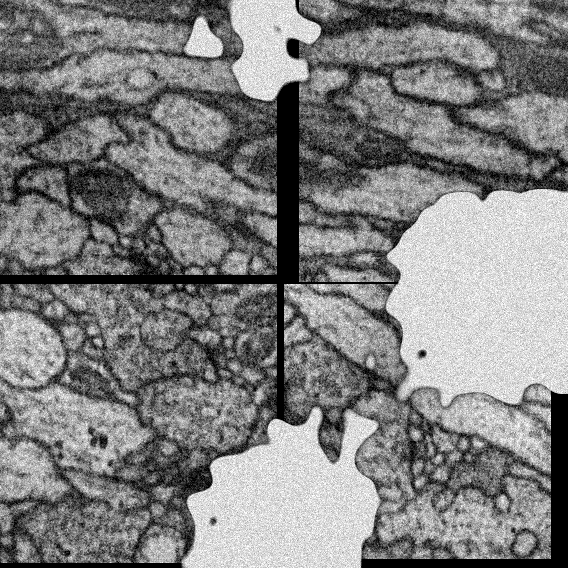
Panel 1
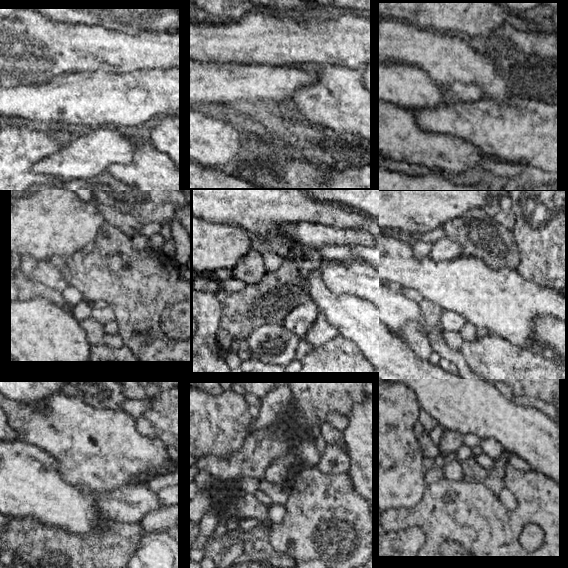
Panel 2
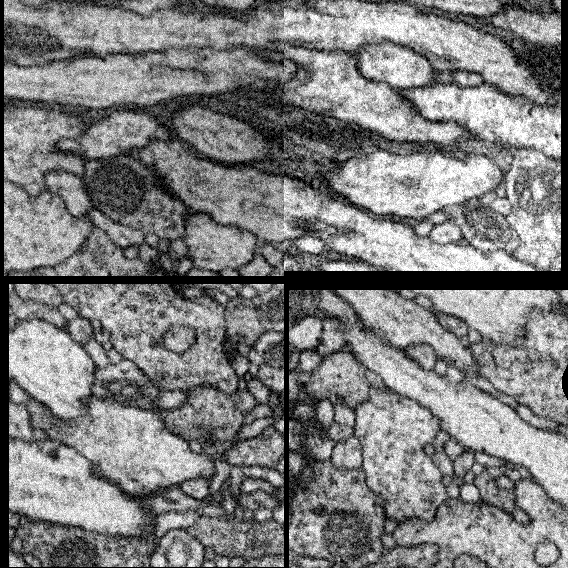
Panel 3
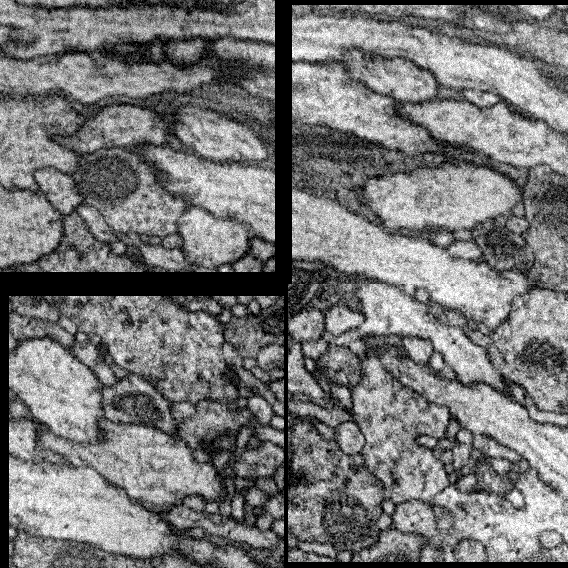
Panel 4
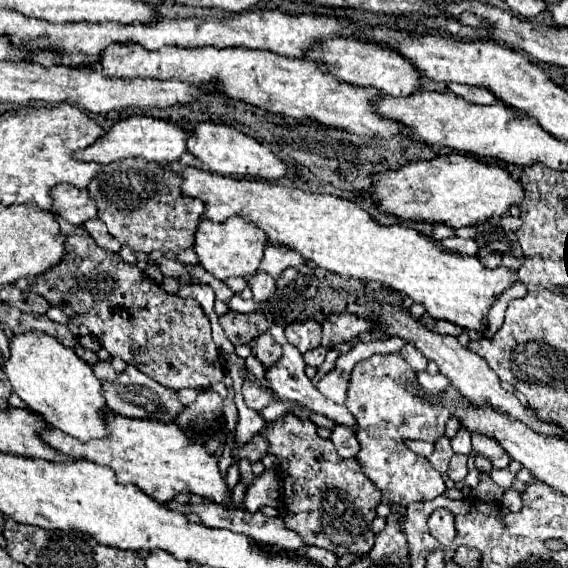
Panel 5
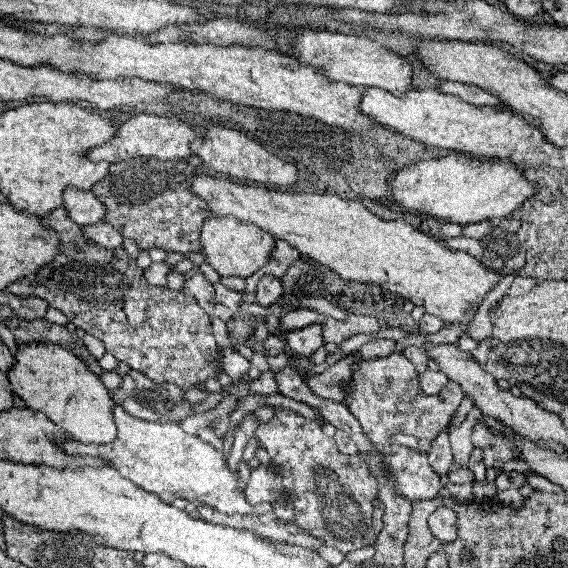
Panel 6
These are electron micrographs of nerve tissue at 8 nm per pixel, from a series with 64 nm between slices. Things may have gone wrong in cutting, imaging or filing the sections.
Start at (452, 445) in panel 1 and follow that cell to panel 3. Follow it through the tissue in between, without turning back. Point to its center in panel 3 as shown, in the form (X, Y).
(463, 464)

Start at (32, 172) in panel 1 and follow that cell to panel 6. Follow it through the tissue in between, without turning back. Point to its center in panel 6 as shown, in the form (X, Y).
(81, 206)

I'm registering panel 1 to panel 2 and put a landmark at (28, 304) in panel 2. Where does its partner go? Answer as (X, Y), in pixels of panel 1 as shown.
(10, 317)

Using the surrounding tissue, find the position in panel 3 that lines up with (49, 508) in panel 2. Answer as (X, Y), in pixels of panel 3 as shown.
(69, 503)

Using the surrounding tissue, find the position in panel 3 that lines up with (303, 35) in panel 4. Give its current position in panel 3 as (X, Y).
(288, 17)

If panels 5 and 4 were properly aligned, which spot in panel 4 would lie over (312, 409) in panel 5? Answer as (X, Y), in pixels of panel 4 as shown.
(315, 403)

